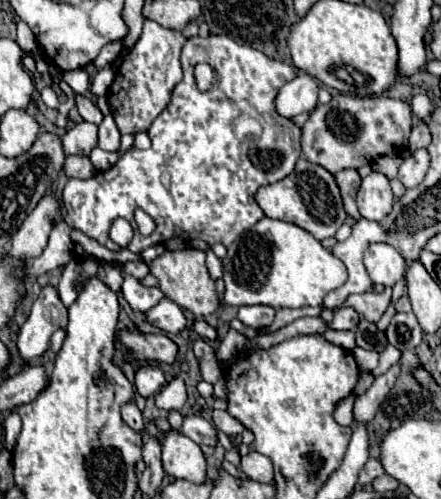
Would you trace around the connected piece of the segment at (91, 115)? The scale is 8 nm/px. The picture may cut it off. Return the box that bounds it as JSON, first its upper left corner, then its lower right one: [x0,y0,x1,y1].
[74,94,102,124]

